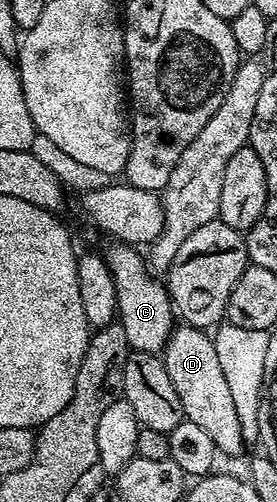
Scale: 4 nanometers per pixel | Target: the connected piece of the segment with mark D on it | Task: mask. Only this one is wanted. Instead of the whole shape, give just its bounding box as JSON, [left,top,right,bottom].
[162,324,246,457]

